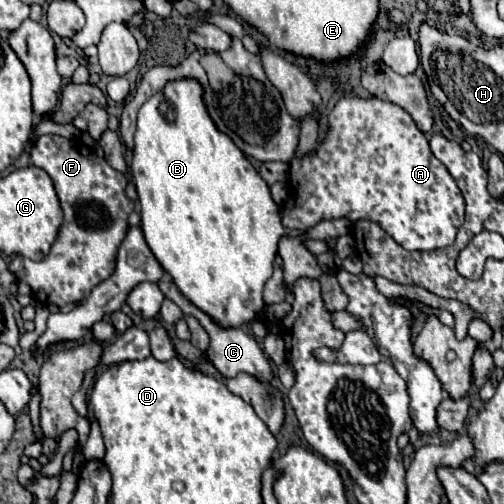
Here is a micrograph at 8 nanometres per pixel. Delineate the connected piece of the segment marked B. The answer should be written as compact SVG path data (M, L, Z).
M196 80L168 82L162 92L154 94L140 108L134 134L132 178L142 208L144 238L178 290L220 328L240 328L266 314L262 290L274 270L278 240L280 236L298 236L304 231L284 228L280 208L274 204L268 184L236 144L218 132L206 112L202 86Z

